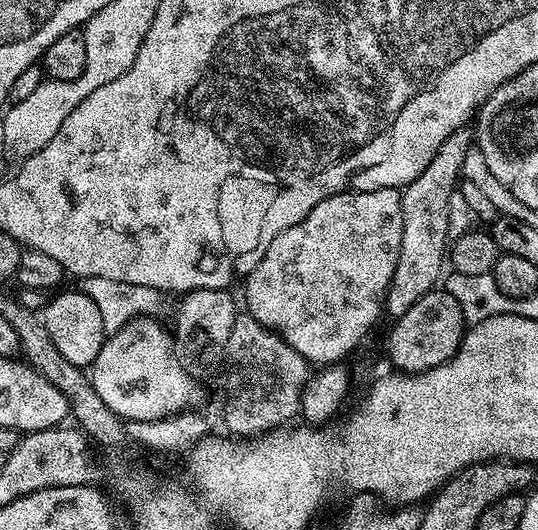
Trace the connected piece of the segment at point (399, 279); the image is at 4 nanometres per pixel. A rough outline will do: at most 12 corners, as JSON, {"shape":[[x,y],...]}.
{"shape":[[471,129],[450,132],[400,195],[384,298],[400,318],[445,273],[450,198]]}

